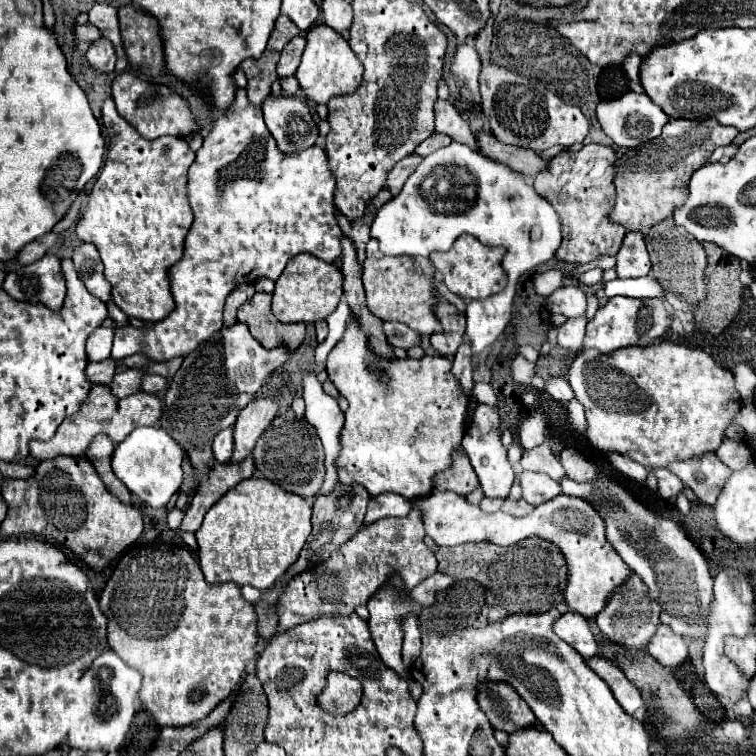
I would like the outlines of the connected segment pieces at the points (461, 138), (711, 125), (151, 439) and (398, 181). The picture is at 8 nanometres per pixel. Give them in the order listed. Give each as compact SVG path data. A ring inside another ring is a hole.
M437 100L435 106L439 106L439 108L435 108L435 122L437 122L435 130L451 136L455 142L467 144L471 150L479 150L475 134L469 128L469 122L465 122L459 116L457 108L449 100Z
M715 118L669 120L659 138L631 148L617 162L617 198L609 218L625 224L627 230L649 230L657 222L673 216L673 210L687 200L687 190L679 188L685 188L691 174L707 164L715 148L731 144L737 134L737 128L723 126Z
M135 428L123 442L115 446L111 456L113 474L135 494L143 504L151 508L163 508L169 504L171 496L179 490L183 482L183 450L177 442L171 442L163 428Z
M411 154L411 156L407 156L405 160L397 162L397 164L389 170L389 174L387 174L385 188L389 188L389 192L391 192L393 196L397 196L397 194L401 192L401 186L403 186L405 180L409 178L409 174L419 166L419 162L421 162L421 158L415 156L415 154Z

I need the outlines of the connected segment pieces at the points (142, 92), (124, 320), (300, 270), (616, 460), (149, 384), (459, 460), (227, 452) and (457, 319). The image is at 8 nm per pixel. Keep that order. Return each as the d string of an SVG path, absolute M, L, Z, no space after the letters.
M119 74L115 80L113 80L113 86L111 86L111 96L115 100L115 106L119 110L119 114L137 128L137 132L151 140L151 138L159 138L159 136L179 136L179 138L185 138L193 132L199 130L199 126L193 122L191 118L191 110L187 106L185 100L181 100L179 94L171 94L167 86L155 86L155 84L149 84L145 80L139 80L137 76L133 74Z
M109 300L107 302L107 310L109 310L109 318L115 322L115 328L123 328L123 326L127 326L129 324L129 318L127 318L127 314L113 302L113 300Z
M297 254L289 260L287 268L275 282L273 292L273 314L279 318L279 322L317 322L325 320L339 304L339 298L343 294L343 274L333 264L321 264L319 258L313 258L311 254Z
M605 452L605 456L607 456L609 462L611 462L621 474L625 474L627 478L631 478L631 480L635 480L635 482L639 482L639 484L645 484L645 482L647 482L649 470L647 470L645 466L641 466L641 464L633 462L631 458L625 458L625 456L621 456L621 454Z
M147 374L145 378L141 378L141 388L139 390L147 392L147 394L163 392L165 390L165 378L157 376L157 374Z
M457 448L453 452L451 468L439 472L433 482L435 482L435 490L451 490L451 492L457 492L463 496L467 496L469 492L479 488L479 478L461 448Z
M225 428L221 430L221 434L217 434L217 438L213 440L213 452L215 452L215 460L219 464L227 464L233 456L233 428Z
M439 298L437 316L443 326L443 332L431 336L431 346L443 356L455 356L455 352L465 336L465 314L461 314L447 300Z

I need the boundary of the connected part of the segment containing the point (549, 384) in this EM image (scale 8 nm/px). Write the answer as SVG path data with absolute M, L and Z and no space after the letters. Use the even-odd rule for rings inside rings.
M549 378L549 380L545 380L545 392L553 400L571 400L573 398L573 390L571 390L571 386L569 386L569 382L565 378Z

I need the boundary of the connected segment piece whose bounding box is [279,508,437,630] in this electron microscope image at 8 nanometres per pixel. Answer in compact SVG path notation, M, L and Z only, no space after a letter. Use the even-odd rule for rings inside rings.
M411 508L405 518L381 518L363 526L359 534L341 546L329 560L311 566L305 574L301 574L301 578L289 582L285 594L281 596L279 628L289 630L323 614L349 616L359 604L367 604L373 592L377 592L393 576L393 572L401 574L407 590L415 588L437 570L437 558L433 550L425 546L423 536L423 516L419 508ZM309 592L315 594L315 598L309 596Z

